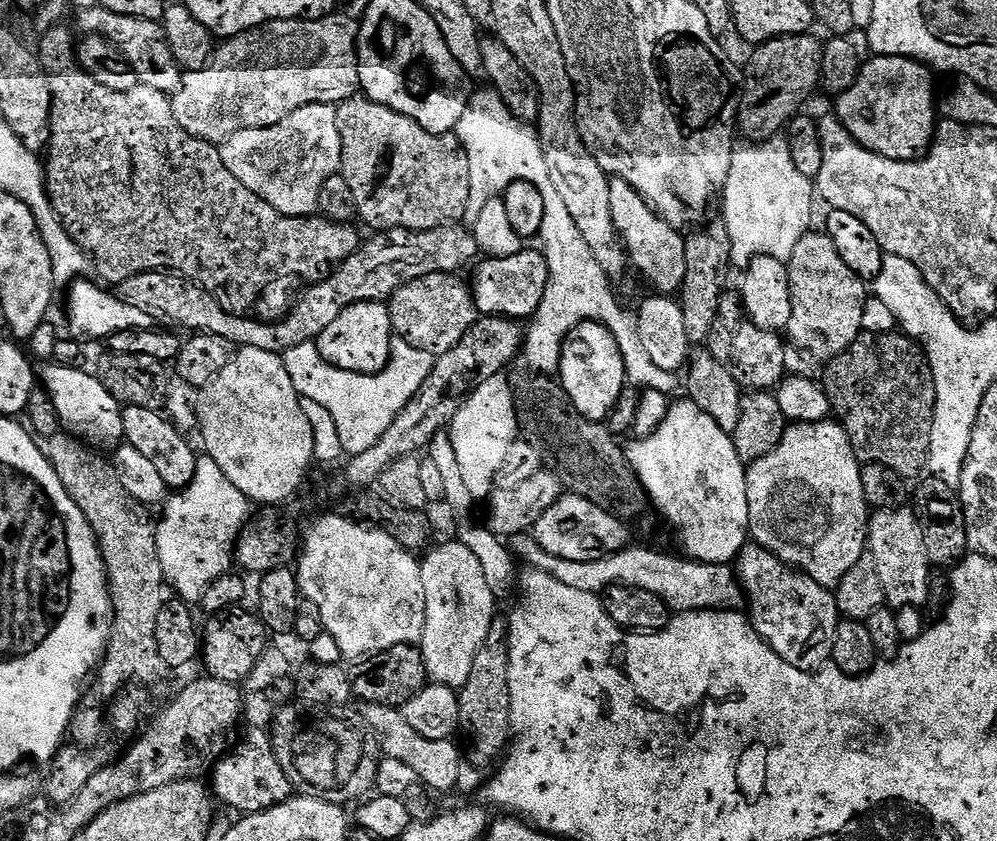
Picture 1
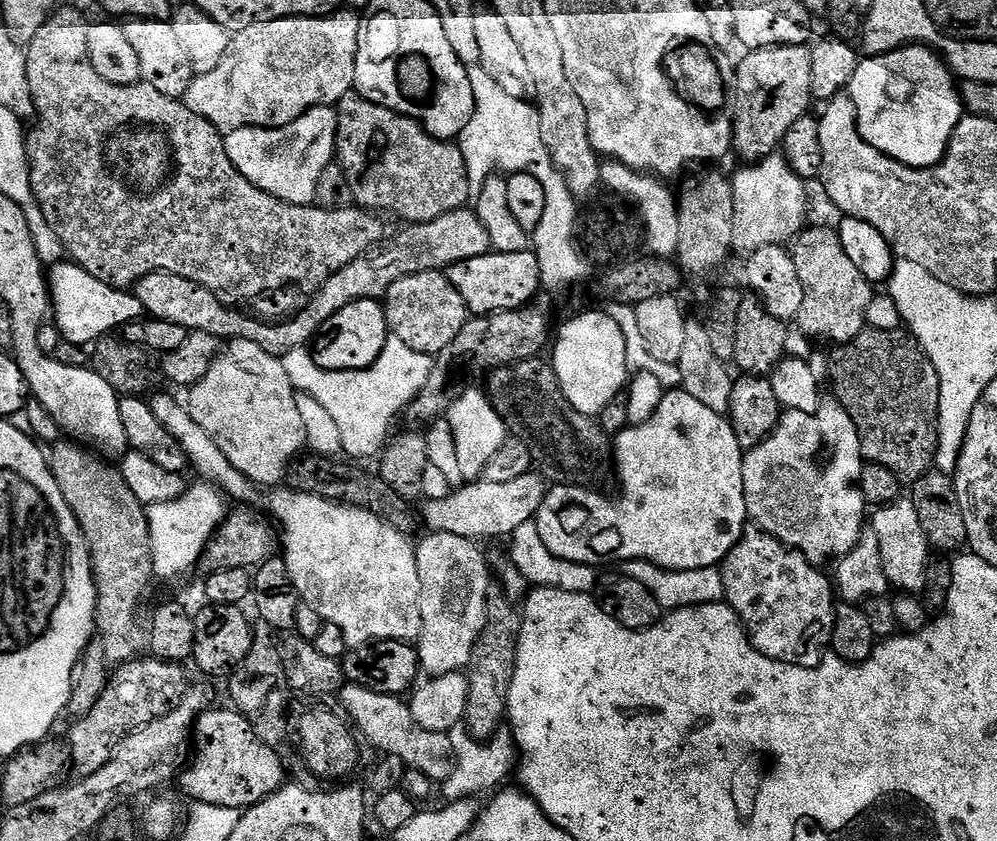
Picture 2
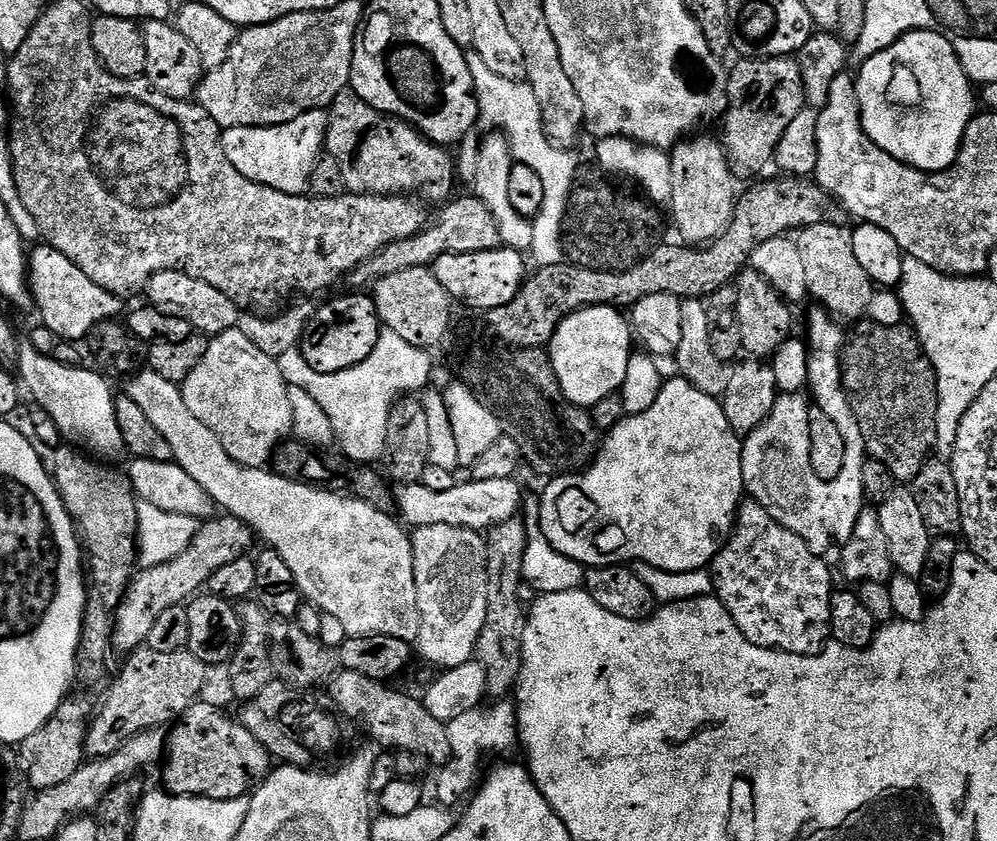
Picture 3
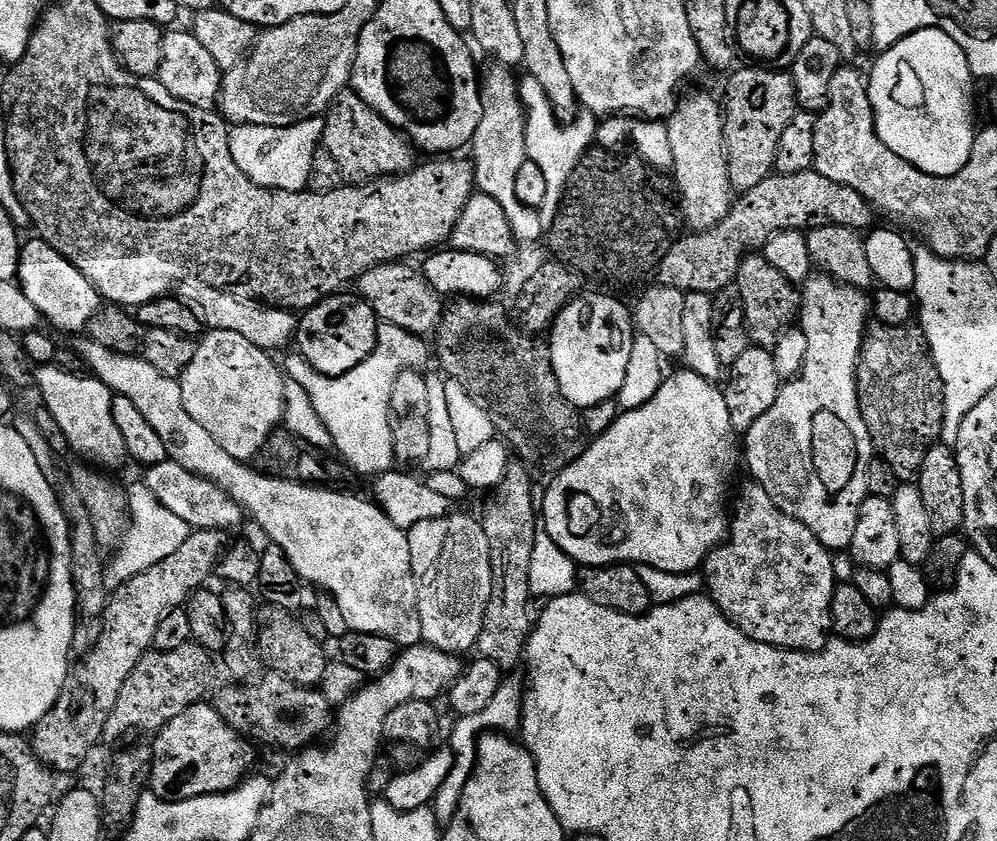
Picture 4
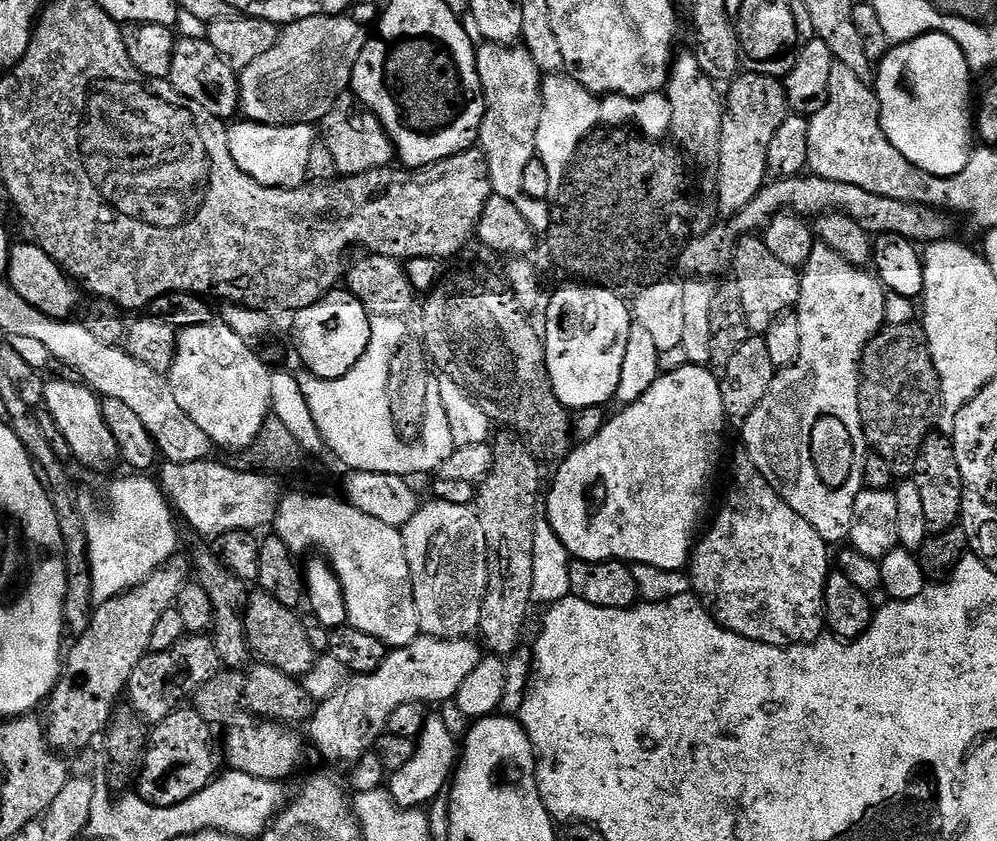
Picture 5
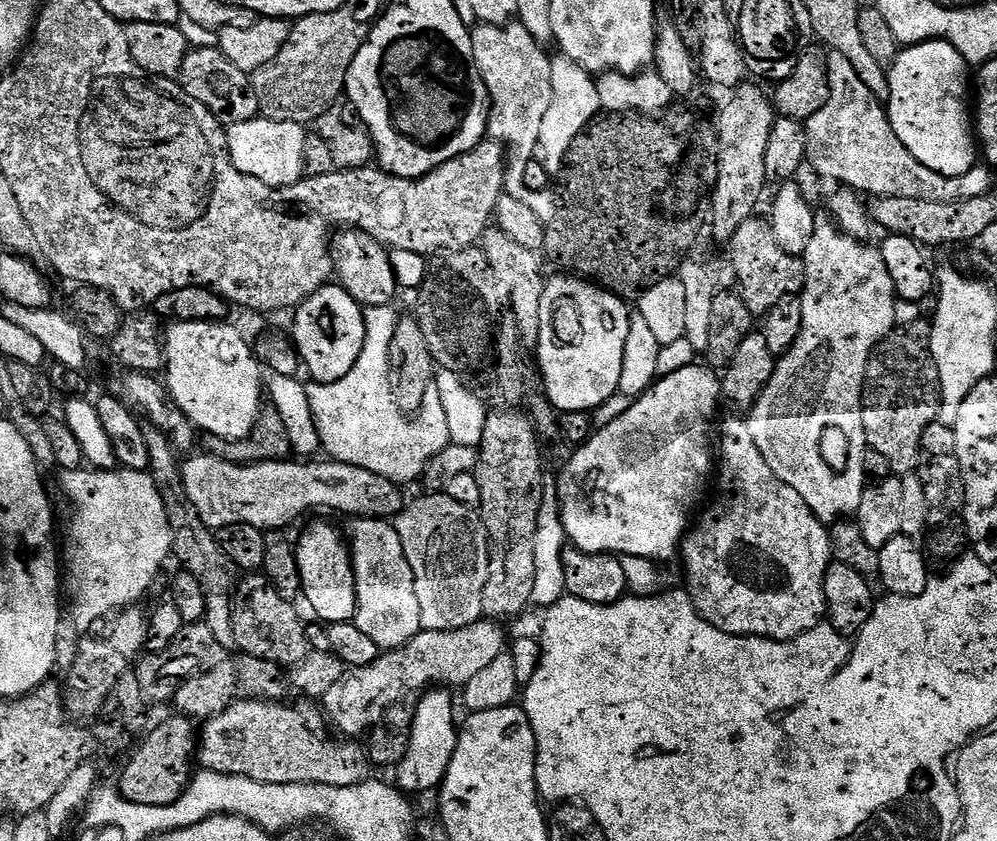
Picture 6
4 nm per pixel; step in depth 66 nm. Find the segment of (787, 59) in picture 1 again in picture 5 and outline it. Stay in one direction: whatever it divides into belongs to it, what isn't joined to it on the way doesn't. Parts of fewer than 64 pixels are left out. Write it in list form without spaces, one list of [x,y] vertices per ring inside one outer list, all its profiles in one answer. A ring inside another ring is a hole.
[[[745,71],[731,81],[724,101],[724,121],[720,135],[720,159],[714,165],[716,171],[716,204],[721,217],[727,218],[742,210],[750,198],[764,189],[769,179],[766,166],[766,150],[770,150],[778,126],[790,114],[788,96],[784,85],[775,76],[763,76]]]

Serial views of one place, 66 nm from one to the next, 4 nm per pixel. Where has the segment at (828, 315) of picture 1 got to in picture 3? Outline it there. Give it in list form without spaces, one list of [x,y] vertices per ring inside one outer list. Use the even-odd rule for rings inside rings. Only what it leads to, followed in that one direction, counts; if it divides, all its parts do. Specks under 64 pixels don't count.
[[[815,224],[799,229],[798,243],[804,259],[809,297],[813,301],[816,299],[820,303],[817,305],[822,306],[823,311],[831,314],[837,321],[845,322],[844,320],[863,317],[870,306],[874,285],[854,254],[852,232],[839,224]]]

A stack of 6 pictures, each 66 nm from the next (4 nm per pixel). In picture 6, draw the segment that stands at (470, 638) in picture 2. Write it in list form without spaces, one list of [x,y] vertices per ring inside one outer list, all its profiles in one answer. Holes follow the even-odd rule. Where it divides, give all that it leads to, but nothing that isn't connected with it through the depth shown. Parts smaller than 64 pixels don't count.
[[[424,494],[395,517],[406,562],[414,570],[423,630],[458,630],[484,616],[482,590],[488,577],[488,536],[475,511],[443,494]]]

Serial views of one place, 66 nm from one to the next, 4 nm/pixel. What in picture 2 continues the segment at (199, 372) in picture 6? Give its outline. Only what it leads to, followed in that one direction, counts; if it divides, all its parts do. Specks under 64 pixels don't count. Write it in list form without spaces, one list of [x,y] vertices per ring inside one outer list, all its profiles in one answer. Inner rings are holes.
[[[232,340],[228,345],[206,370],[206,378],[187,393],[188,413],[246,479],[257,486],[283,485],[290,465],[308,443],[306,426],[298,415],[298,393],[286,378],[281,357],[266,354],[254,342]]]

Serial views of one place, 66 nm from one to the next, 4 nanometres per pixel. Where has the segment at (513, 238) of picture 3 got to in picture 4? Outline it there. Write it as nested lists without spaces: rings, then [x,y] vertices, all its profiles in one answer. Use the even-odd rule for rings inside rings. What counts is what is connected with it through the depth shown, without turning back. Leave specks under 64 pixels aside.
[[[492,66],[488,73],[483,73],[480,97],[482,98],[482,110],[484,116],[478,122],[476,133],[470,145],[470,159],[475,170],[477,191],[486,193],[494,198],[505,210],[510,221],[511,229],[514,230],[519,243],[536,242],[543,239],[546,229],[541,222],[539,211],[531,205],[525,204],[520,198],[520,171],[527,157],[527,126],[525,124],[525,109],[520,99],[520,86],[518,76],[508,66]]]

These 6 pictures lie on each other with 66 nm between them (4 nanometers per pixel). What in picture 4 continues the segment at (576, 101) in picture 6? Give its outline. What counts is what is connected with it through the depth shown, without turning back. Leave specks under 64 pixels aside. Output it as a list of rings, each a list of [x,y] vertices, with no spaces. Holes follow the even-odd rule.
[[[523,75],[519,81],[520,99],[525,109],[525,124],[527,126],[527,159],[541,167],[546,177],[546,195],[539,214],[546,230],[551,229],[564,199],[571,174],[577,168],[581,156],[596,137],[597,117],[591,112],[581,111],[569,124],[561,124],[552,105],[549,103],[541,83],[536,78]]]

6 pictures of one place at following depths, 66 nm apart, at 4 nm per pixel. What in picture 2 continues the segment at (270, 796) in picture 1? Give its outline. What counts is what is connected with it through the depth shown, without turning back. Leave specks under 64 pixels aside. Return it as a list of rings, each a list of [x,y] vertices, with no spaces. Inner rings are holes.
[[[209,707],[196,719],[194,748],[195,744],[196,753],[192,761],[190,756],[178,776],[178,785],[189,796],[189,801],[247,810],[286,783],[286,769],[278,754],[274,754],[274,750],[262,742],[251,719],[231,707]]]

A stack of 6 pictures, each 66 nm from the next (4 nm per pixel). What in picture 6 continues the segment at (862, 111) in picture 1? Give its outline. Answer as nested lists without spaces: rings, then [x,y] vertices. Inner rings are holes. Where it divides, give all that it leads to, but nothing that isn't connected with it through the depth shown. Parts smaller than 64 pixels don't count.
[[[925,40],[922,44],[901,47],[896,60],[887,69],[888,98],[886,111],[894,134],[910,150],[910,154],[922,166],[943,176],[961,176],[974,167],[978,160],[978,148],[970,127],[970,112],[964,109],[964,68],[962,54],[949,40]]]

